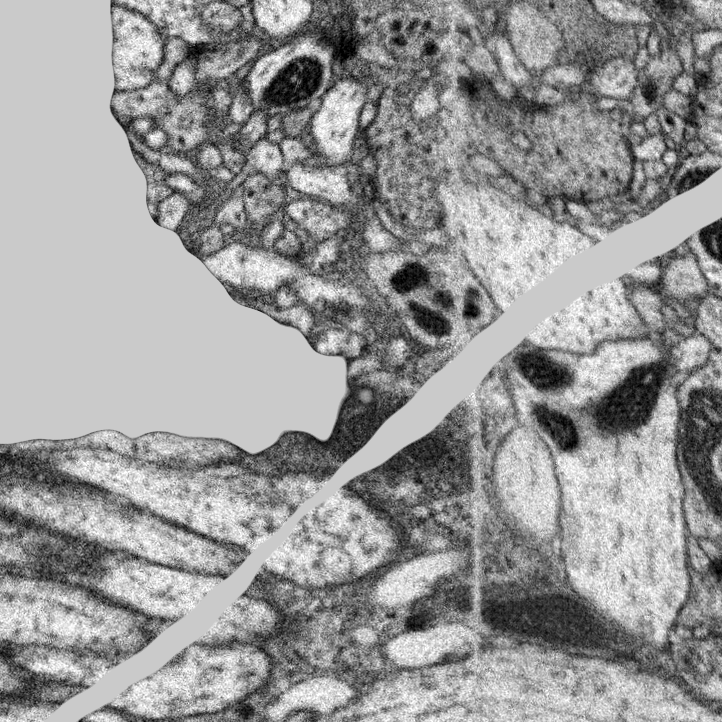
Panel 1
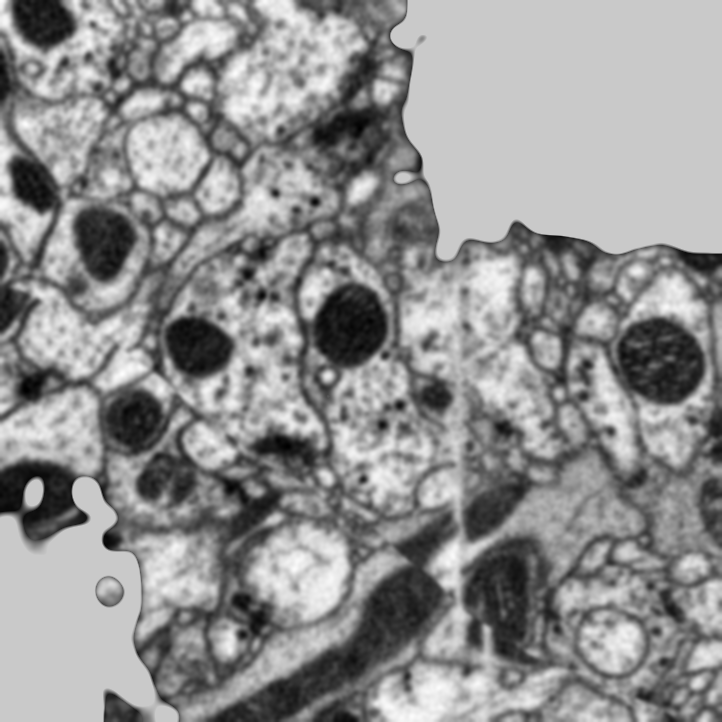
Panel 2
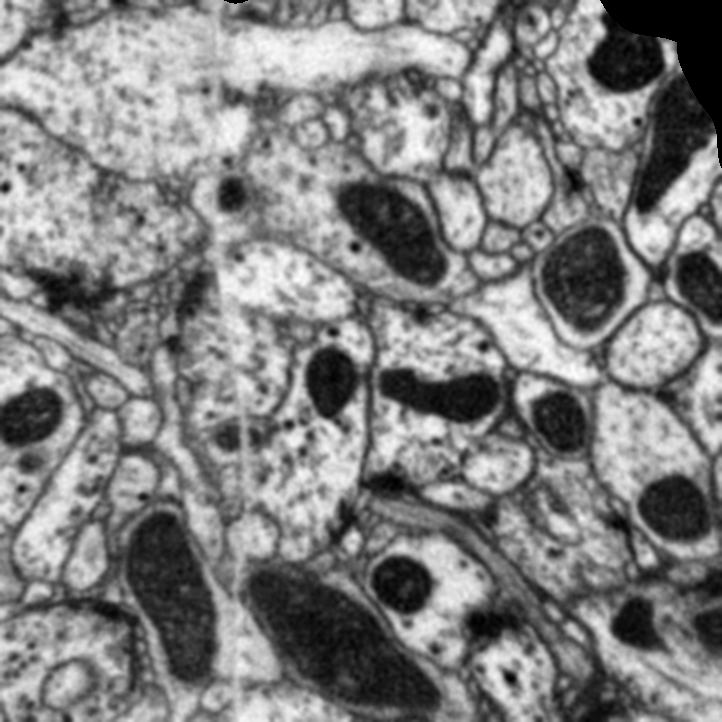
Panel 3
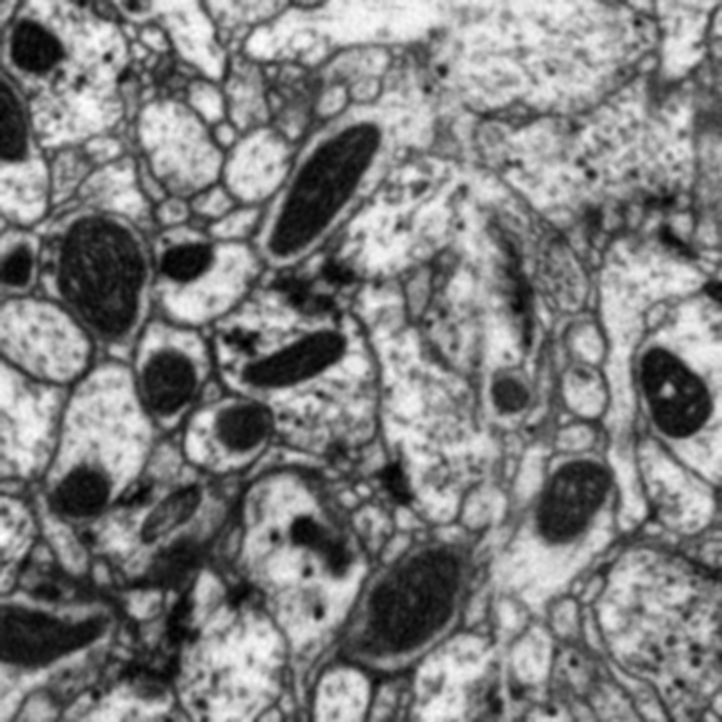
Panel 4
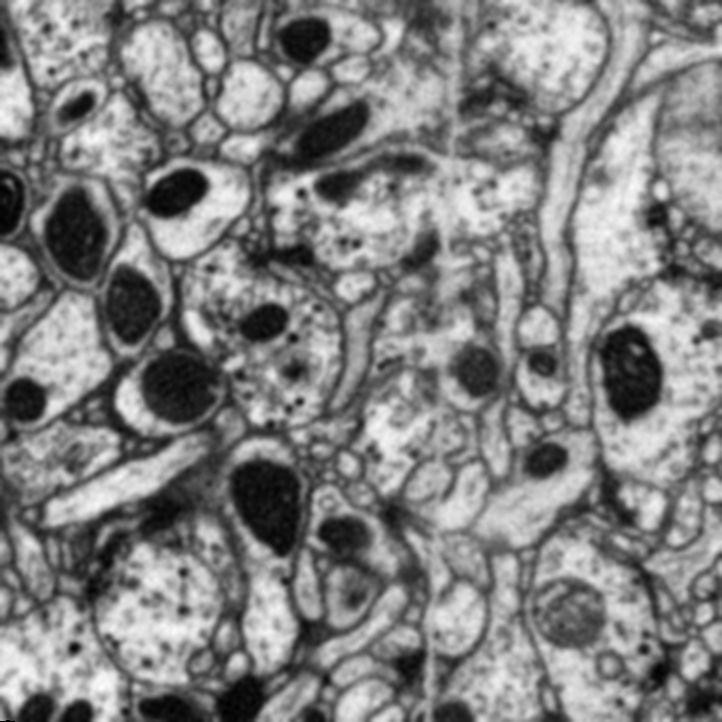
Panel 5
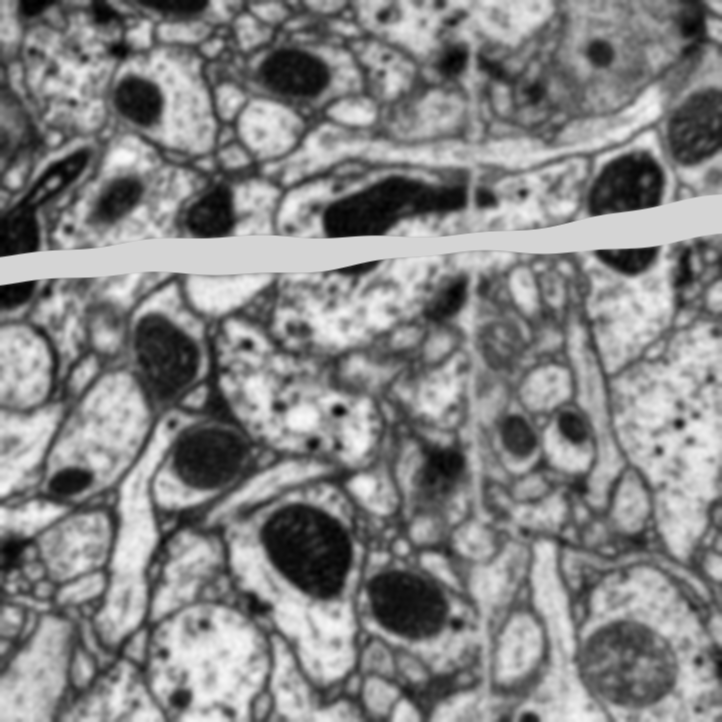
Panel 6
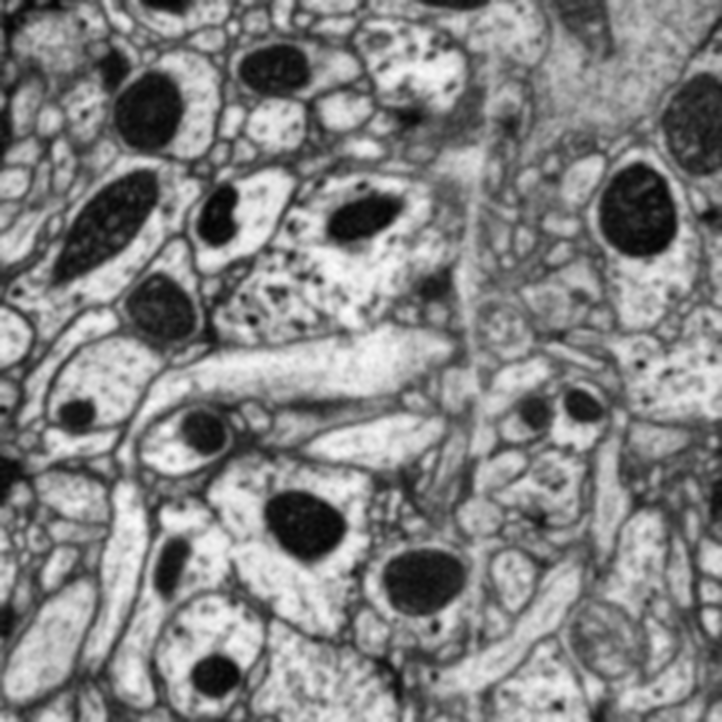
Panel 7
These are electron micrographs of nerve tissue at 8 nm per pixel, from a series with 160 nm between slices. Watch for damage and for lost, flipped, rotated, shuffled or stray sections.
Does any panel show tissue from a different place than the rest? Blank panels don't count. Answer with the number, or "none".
1

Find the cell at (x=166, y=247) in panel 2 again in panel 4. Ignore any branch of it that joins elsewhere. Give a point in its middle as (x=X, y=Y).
(x=240, y=224)

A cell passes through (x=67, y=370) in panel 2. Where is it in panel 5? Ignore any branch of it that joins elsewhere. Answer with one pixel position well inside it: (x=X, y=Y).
(x=0, y=276)

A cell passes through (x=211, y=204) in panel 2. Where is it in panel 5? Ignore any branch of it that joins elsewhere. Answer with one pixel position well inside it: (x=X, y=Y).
(x=250, y=98)

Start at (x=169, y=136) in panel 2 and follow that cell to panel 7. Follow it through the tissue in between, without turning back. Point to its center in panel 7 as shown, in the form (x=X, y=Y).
(x=174, y=106)

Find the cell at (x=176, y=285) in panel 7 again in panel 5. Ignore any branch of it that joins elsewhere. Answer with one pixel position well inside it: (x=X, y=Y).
(x=138, y=295)

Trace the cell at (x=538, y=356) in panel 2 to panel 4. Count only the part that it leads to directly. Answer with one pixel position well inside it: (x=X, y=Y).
(x=585, y=394)

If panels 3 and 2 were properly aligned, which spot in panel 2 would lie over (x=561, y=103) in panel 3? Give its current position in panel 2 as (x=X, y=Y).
(x=116, y=65)

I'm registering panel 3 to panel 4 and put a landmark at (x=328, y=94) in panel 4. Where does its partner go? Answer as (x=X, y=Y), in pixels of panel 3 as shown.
(x=361, y=126)

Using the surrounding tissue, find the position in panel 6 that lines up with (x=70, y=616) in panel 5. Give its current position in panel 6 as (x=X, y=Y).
(x=122, y=678)

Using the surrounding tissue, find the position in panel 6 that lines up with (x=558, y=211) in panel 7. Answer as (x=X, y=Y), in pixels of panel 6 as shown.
(x=549, y=203)

